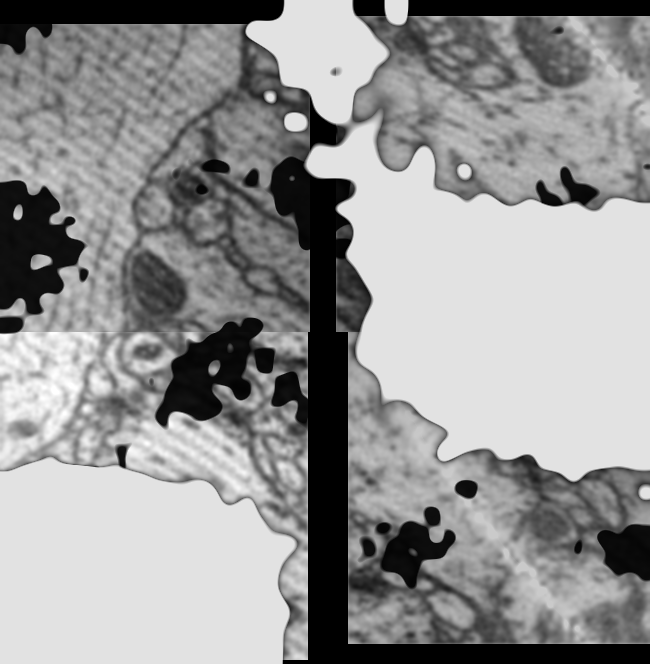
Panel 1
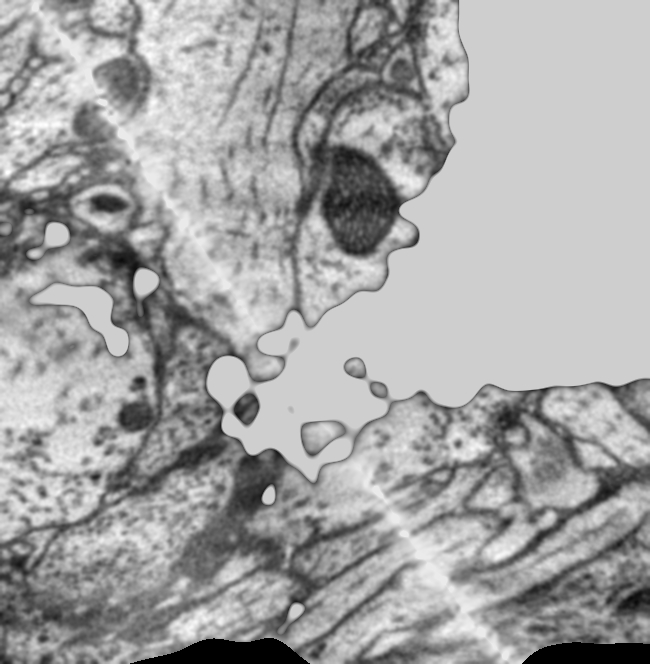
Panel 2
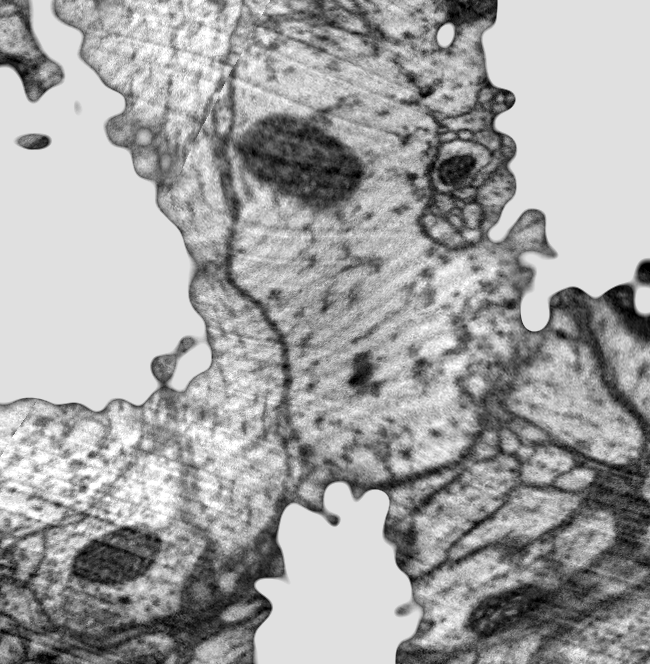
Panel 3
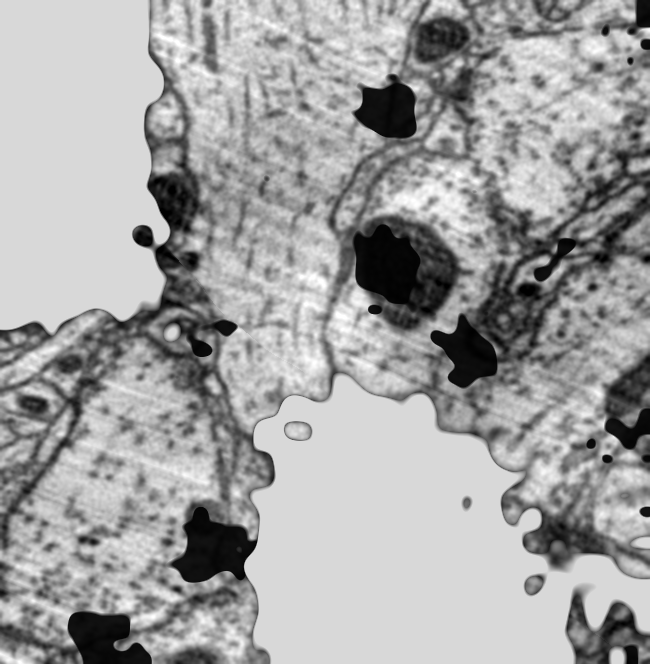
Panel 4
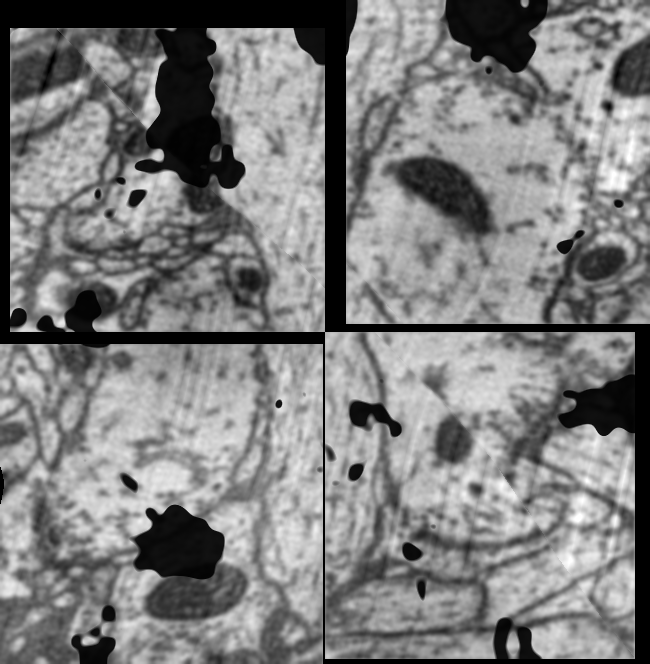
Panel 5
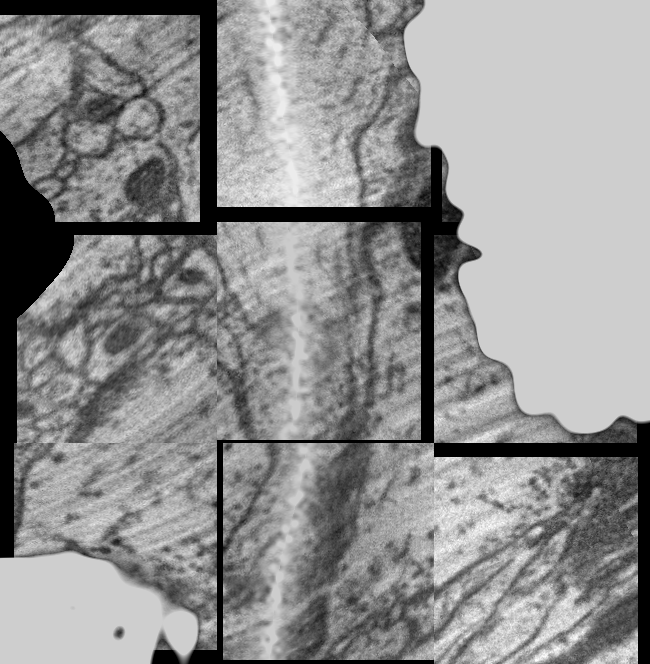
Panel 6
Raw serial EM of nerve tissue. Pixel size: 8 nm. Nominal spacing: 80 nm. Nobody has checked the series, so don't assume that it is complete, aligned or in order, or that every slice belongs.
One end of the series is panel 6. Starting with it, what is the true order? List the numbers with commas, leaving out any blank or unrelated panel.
6, 1, 2, 4, 3, 5

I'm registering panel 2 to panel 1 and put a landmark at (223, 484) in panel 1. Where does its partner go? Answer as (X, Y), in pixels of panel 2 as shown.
(24, 337)

